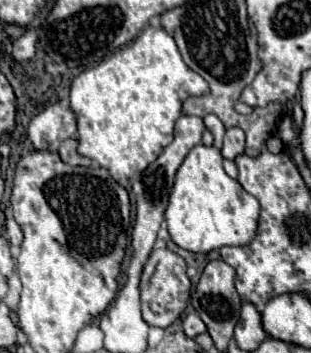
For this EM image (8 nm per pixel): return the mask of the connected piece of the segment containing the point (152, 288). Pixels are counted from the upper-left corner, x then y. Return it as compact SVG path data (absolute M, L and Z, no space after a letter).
M157 249L149 255L143 273L141 273L141 311L143 311L143 319L147 321L147 325L153 327L169 327L187 307L189 301L189 289L191 289L191 281L185 275L185 261L183 257L179 257L177 253L169 251L169 249Z

